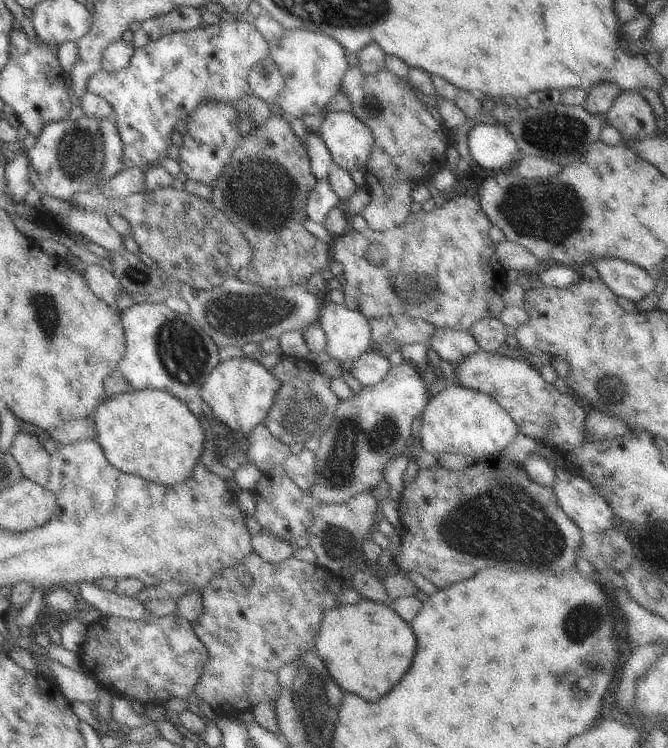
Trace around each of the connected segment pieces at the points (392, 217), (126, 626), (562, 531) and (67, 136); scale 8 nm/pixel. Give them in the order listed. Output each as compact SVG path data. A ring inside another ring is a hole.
M349 66L346 69L346 72L344 73L344 76L341 80L340 85L340 91L344 92L346 96L348 96L348 100L351 100L352 108L351 112L356 116L356 118L362 119L362 122L368 126L370 130L372 130L372 134L374 134L374 144L372 144L372 156L370 156L370 160L366 163L366 166L364 168L365 172L365 184L366 188L368 189L368 193L370 195L370 202L368 202L368 205L363 210L363 218L365 222L367 223L366 226L372 228L372 230L378 230L378 232L387 232L388 230L392 230L393 228L396 228L396 226L400 226L404 220L406 220L407 216L411 213L410 212L410 206L412 206L412 199L411 199L411 191L412 188L417 183L424 182L427 178L432 177L435 172L438 172L439 170L442 170L442 168L445 168L447 166L447 158L446 158L446 152L450 147L450 140L448 135L448 130L444 127L442 122L438 122L430 112L428 112L428 108L424 106L424 103L416 97L416 94L412 92L410 89L411 85L407 80L404 80L400 77L398 77L397 74L394 74L393 72L390 72L388 69L381 70L378 72L378 74L370 75L370 76L364 76L358 67Z
M177 613L160 618L148 615L135 621L104 614L98 621L87 626L86 642L80 652L83 672L112 695L122 694L144 706L164 705L170 698L192 699L194 687L210 658L208 648L194 632L193 625Z
M500 453L483 456L462 470L448 470L439 463L419 469L414 480L405 484L398 501L402 546L400 551L392 553L392 564L403 574L419 573L438 589L464 580L488 566L500 566L504 570L554 568L554 572L560 574L578 565L579 548L585 536L558 506L551 485L532 482L521 465L506 460Z
M83 116L75 121L68 119L47 124L36 144L26 152L28 156L29 178L33 186L43 195L70 200L76 192L97 191L100 172L104 166L105 152L100 122Z

